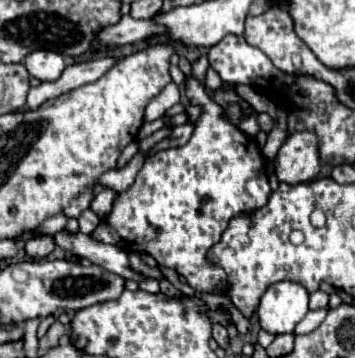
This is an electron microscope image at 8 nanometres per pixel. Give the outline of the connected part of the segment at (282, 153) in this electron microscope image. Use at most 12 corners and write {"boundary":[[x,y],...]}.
{"boundary":[[300,131],[274,159],[282,183],[306,183],[320,173],[318,137]]}

